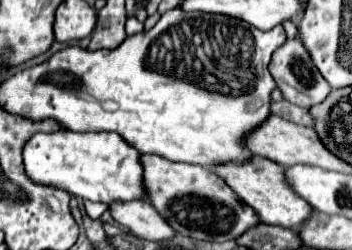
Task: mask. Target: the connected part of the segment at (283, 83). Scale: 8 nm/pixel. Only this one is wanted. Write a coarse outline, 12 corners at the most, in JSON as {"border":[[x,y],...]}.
{"border":[[299,34],[273,52],[269,72],[283,98],[301,108],[331,86]]}

